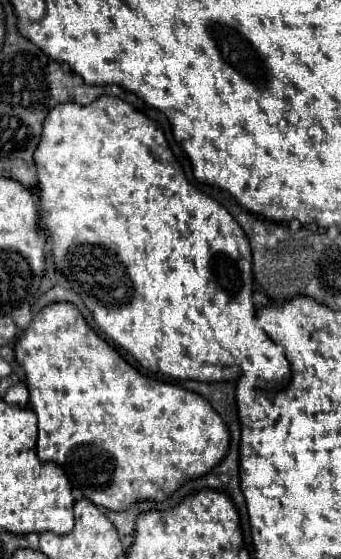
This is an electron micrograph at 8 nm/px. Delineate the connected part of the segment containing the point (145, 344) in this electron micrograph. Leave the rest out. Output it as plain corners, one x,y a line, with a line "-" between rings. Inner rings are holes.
99,96
87,106
79,106
75,102
57,104
47,118
43,120
43,132
39,144
33,152
35,168
37,168
37,186
39,186
39,232
47,236
51,242
51,254
55,272
59,272
71,288
83,298
85,306
91,310
101,332
129,356
133,356
139,366
149,374
171,376
181,380
201,380
201,382
219,382
219,380
235,380
239,376
261,376
263,386
281,388
289,380
289,364
279,354
273,340
257,328
257,308
251,300
253,294
253,272
251,272
251,248
245,232
233,220
233,216
213,198
193,188
185,174
181,172
173,152
167,146
165,134
157,122
137,112
131,104
123,102
115,96

